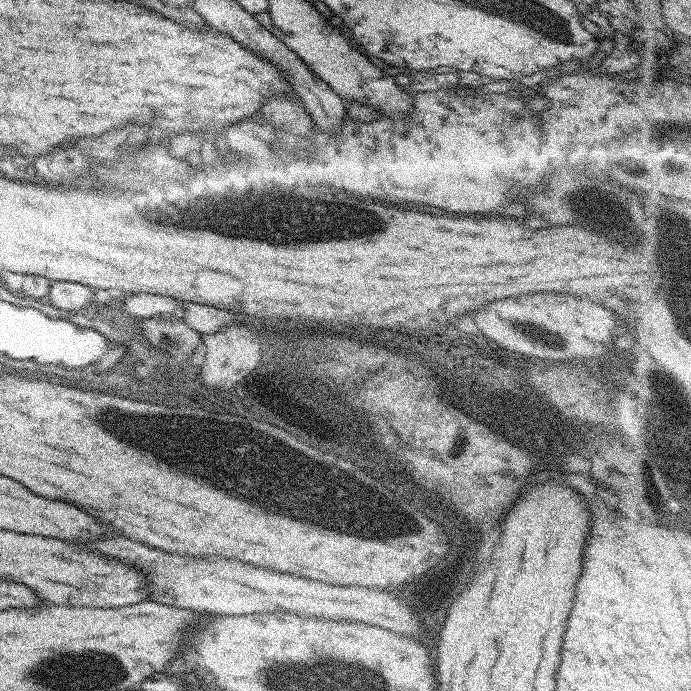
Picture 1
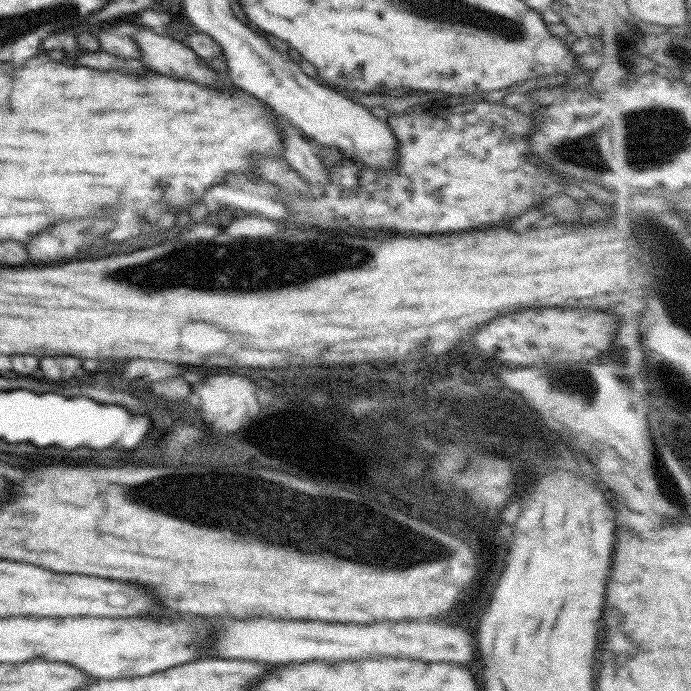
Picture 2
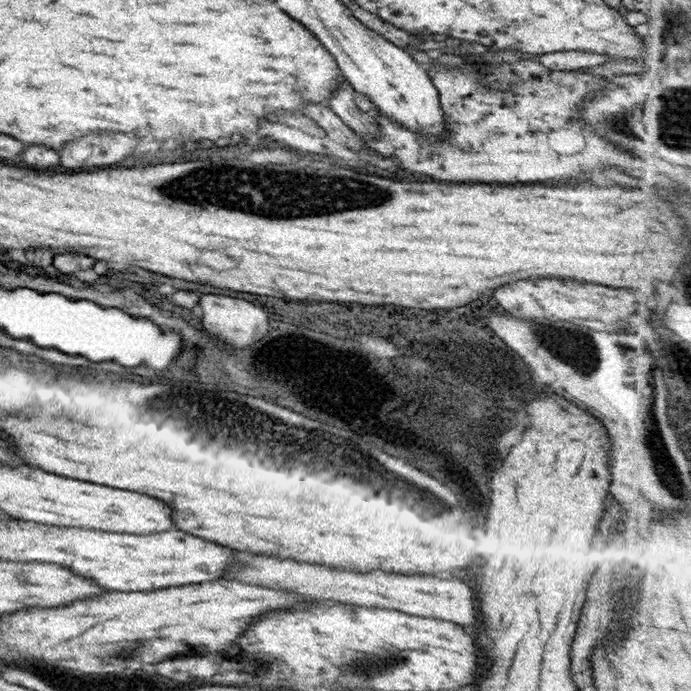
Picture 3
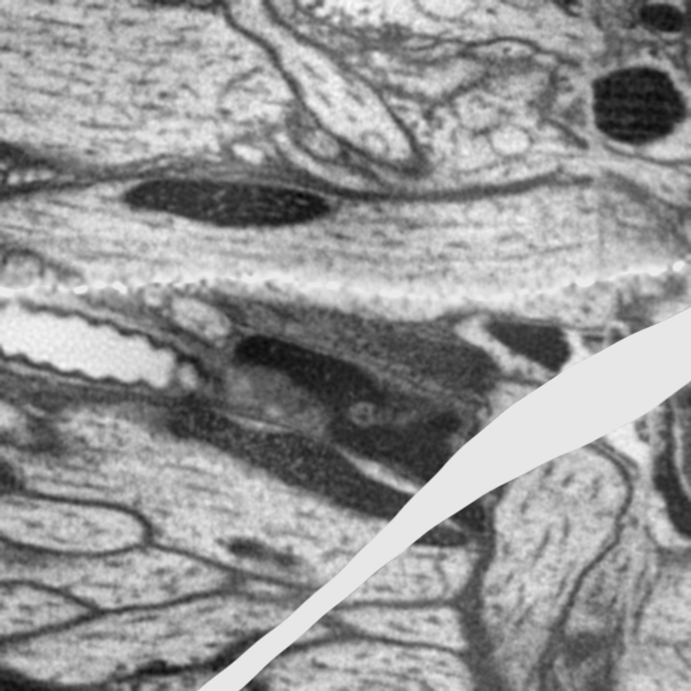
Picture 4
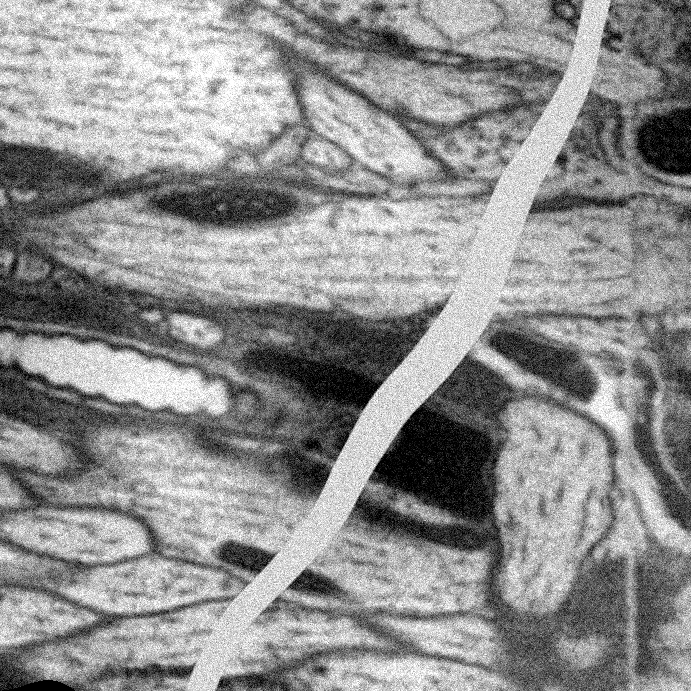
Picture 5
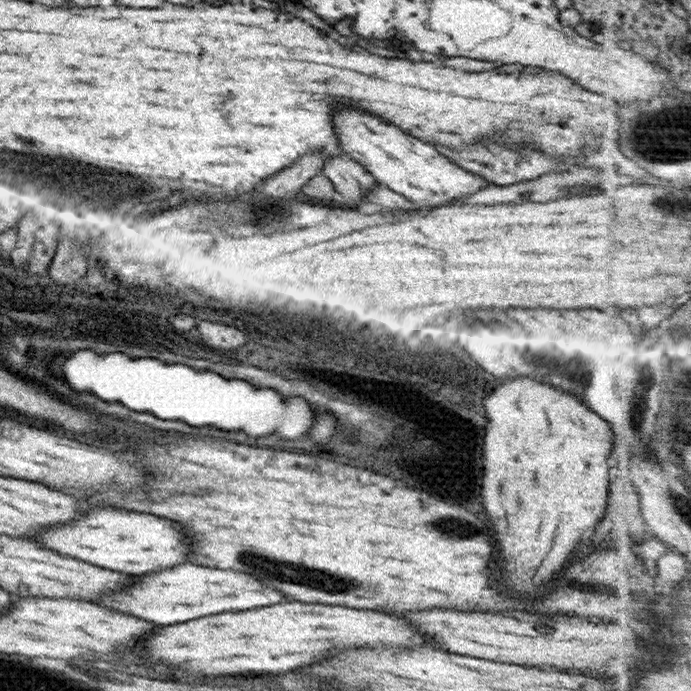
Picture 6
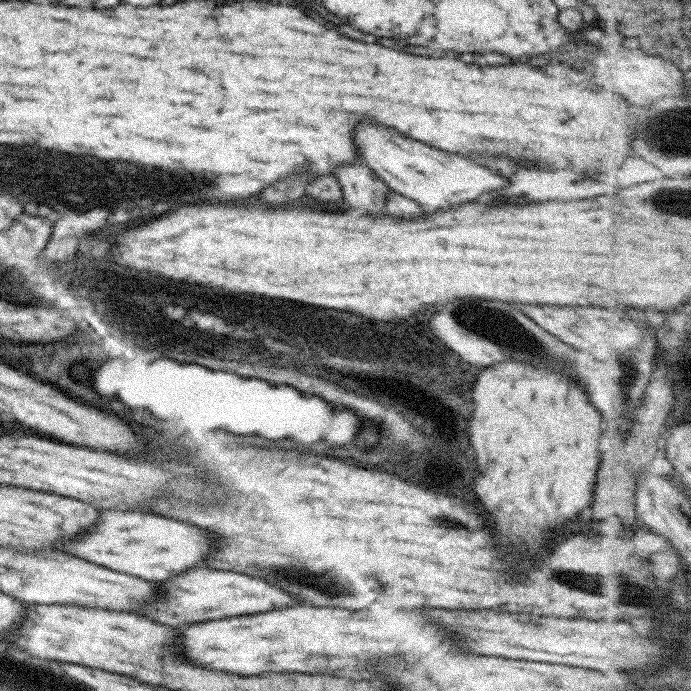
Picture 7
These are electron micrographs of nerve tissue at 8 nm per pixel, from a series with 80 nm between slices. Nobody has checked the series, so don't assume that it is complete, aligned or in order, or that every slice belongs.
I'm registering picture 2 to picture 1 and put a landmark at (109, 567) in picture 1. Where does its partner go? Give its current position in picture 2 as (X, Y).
(136, 635)

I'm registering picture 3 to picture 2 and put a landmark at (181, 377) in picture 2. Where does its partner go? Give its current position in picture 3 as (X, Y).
(188, 295)

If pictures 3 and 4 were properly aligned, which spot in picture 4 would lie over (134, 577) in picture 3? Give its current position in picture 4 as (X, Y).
(101, 595)

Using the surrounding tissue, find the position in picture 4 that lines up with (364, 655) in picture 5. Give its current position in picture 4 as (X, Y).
(358, 650)

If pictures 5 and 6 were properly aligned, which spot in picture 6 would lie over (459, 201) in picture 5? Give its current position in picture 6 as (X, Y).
(470, 209)

